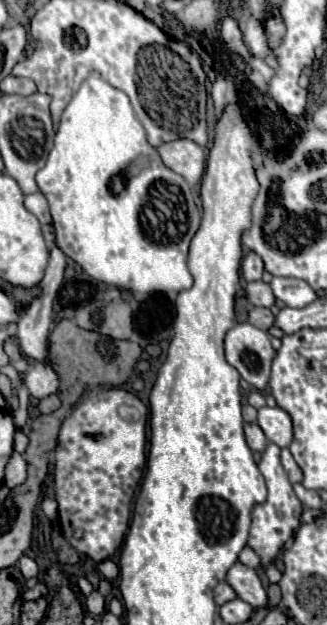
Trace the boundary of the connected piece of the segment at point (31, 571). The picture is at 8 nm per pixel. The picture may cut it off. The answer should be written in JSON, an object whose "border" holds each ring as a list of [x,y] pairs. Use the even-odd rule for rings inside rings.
{"border":[[[27,555],[17,561],[17,567],[19,567],[19,571],[23,573],[25,579],[31,579],[31,577],[37,575],[37,563],[31,557],[27,557]]]}

